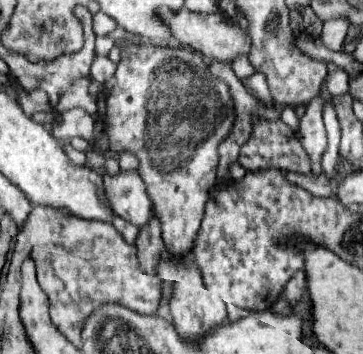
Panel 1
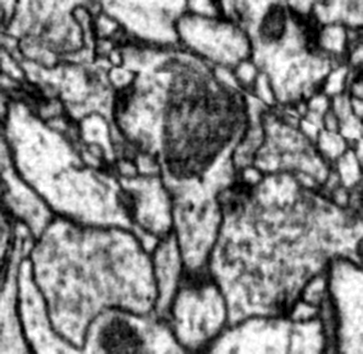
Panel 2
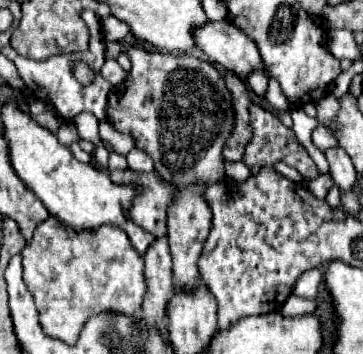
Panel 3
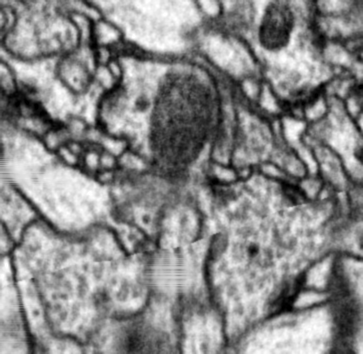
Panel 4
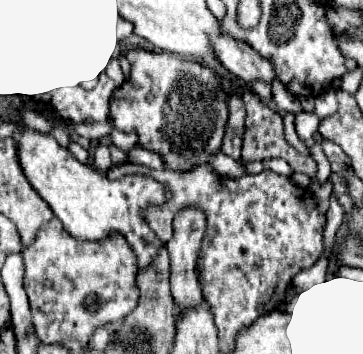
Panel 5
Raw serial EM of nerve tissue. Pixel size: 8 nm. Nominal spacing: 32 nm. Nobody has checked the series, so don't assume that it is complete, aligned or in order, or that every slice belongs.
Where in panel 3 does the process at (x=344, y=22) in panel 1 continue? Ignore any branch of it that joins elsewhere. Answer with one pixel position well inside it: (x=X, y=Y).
(x=342, y=43)

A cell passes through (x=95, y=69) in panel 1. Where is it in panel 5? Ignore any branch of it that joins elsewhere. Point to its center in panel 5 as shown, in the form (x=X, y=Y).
(x=114, y=71)

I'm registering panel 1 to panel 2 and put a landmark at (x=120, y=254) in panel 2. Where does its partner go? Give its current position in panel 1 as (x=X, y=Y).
(x=102, y=247)

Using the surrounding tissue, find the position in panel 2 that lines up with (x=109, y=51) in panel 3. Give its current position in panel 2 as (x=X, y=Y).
(x=100, y=48)

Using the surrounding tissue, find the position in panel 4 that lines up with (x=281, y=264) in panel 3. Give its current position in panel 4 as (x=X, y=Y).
(x=290, y=259)

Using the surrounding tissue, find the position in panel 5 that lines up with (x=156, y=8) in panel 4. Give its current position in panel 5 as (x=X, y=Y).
(x=166, y=4)

